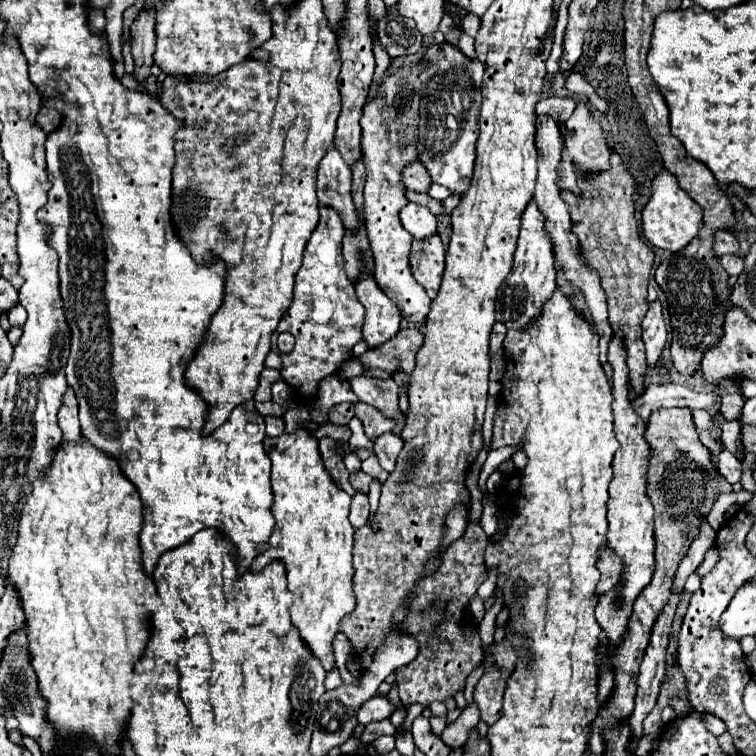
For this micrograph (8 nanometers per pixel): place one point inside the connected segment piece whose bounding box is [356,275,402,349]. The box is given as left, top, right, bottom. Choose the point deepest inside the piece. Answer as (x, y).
(382, 322)

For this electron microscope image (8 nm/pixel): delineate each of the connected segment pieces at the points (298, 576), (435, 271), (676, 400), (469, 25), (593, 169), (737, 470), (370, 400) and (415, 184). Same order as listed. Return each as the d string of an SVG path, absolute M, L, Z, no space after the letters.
M306 429L282 433L274 439L264 439L264 451L272 461L270 483L274 493L272 515L276 519L268 549L260 553L250 571L258 573L272 561L282 561L286 567L288 591L292 593L290 619L298 629L304 645L320 659L320 665L330 673L334 669L332 641L338 633L340 619L354 611L356 599L352 591L352 535L354 527L348 521L352 497L338 489L324 469L318 453L318 441Z
M438 235L432 239L414 241L410 251L410 265L414 279L424 287L428 297L436 297L444 273L444 247Z
M660 383L660 385L648 385L648 389L636 399L636 413L640 413L642 419L648 419L648 415L662 407L688 407L688 409L708 409L712 407L716 397L712 393L696 393L690 387L674 385L674 383Z
M470 13L470 15L464 17L464 21L462 21L460 27L462 27L462 33L474 37L478 33L478 27L480 27L480 17L476 17L474 13Z
M582 99L576 105L576 111L564 123L564 129L568 131L568 135L564 137L564 147L562 147L562 159L560 159L560 167L558 167L556 185L558 185L560 191L572 191L572 193L580 195L580 189L576 187L576 169L582 175L606 171L610 167L610 147L608 147L608 139L606 139L606 133L604 133L600 121L596 117L592 117L592 111L590 111L586 99Z
M722 451L718 455L718 473L728 483L738 483L742 477L742 463L730 451Z
M360 375L360 377L354 377L350 381L350 385L362 403L372 405L384 417L396 421L396 427L392 429L392 433L400 437L400 433L404 429L404 415L398 409L398 385L394 383L394 379L382 381L382 379L372 379L372 377Z
M420 161L410 163L402 171L402 181L404 181L406 189L416 191L416 193L426 193L432 185L432 179L428 179L428 171L424 171L424 165Z

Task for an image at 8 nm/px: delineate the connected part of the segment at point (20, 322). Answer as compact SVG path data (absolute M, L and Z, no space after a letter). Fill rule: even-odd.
M19 304L16 307L14 307L14 309L10 310L10 312L7 314L7 317L12 327L13 326L23 327L27 319L27 313L24 307L22 307Z

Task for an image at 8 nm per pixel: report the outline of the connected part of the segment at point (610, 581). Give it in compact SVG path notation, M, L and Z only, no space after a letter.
M608 545L600 547L598 569L600 569L600 583L596 587L596 597L606 595L620 581L622 563L620 563L620 559L616 559L616 555L612 555L612 549Z

